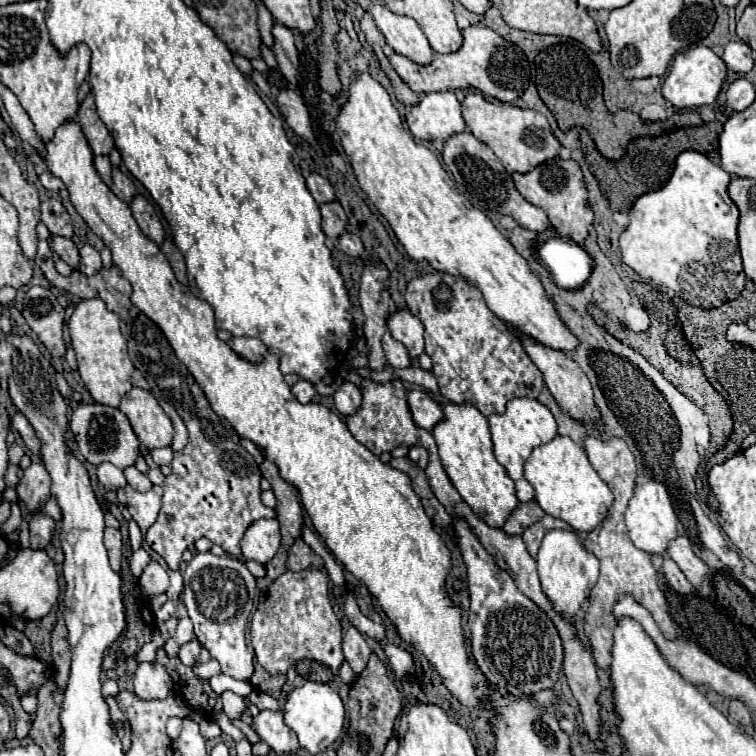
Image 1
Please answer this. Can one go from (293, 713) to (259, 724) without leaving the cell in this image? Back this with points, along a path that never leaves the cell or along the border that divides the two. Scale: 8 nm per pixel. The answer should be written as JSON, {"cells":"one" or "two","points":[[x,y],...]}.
{"cells":"two","points":[[282,711],[285,724],[297,735],[300,744],[300,749]]}

